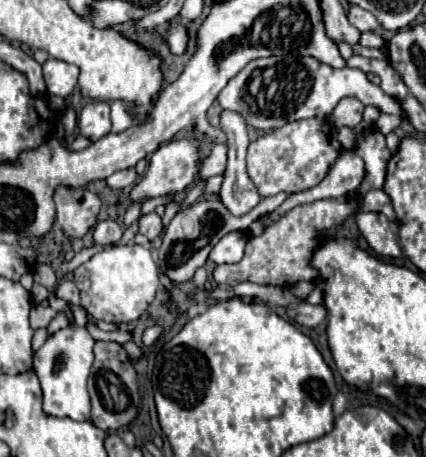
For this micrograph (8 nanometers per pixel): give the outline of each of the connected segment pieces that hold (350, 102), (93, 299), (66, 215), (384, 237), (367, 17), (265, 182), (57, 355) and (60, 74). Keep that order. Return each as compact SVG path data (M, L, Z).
M344 98L332 110L332 118L334 118L336 128L340 128L340 126L356 128L362 122L362 112L364 112L364 104L360 104L360 100Z
M138 244L108 246L96 252L88 262L74 270L74 284L80 290L82 306L96 318L104 322L134 322L138 320L158 292L158 266L152 260L148 248Z
M58 188L54 194L56 220L70 238L84 238L96 224L100 198L86 188Z
M356 212L354 214L356 224L364 238L368 240L370 248L386 258L398 258L400 256L400 246L398 246L398 236L394 234L394 228L390 220L384 214L378 212Z
M350 4L348 6L348 22L358 28L360 32L366 32L366 30L376 30L380 24L376 22L374 14L370 14L368 10L356 6L356 4Z
M308 118L286 124L252 140L248 146L246 170L260 196L274 196L278 192L292 194L318 186L340 152L342 146L337 140L337 129L322 118Z
M70 324L48 336L44 346L34 354L34 372L40 378L42 392L44 392L44 412L58 416L58 418L72 418L72 420L88 420L90 418L90 396L86 390L86 380L94 360L94 338L88 334L86 328Z
M48 58L44 64L44 82L46 82L46 90L54 96L66 98L72 94L76 82L78 82L78 68L74 64L62 62L62 60L54 60Z

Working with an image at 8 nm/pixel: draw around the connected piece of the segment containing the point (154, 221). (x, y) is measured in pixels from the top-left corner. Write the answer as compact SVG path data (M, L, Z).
M154 212L146 214L146 216L140 216L138 232L148 236L150 240L156 240L162 234L162 218L158 214L154 214Z

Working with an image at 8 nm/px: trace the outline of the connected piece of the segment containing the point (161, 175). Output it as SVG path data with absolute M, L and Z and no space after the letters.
M184 138L184 140L172 140L168 144L162 144L152 156L150 156L150 166L148 172L144 174L142 182L138 182L132 190L130 190L130 200L132 202L142 202L142 200L150 200L150 198L158 198L158 196L166 196L166 194L176 194L182 192L186 186L192 184L194 174L198 172L196 162L200 158L198 154L200 144L194 138Z

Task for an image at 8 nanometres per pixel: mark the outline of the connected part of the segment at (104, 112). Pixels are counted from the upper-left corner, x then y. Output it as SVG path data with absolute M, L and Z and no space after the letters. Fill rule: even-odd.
M88 102L78 122L80 134L92 142L100 140L110 132L110 106L108 102Z

